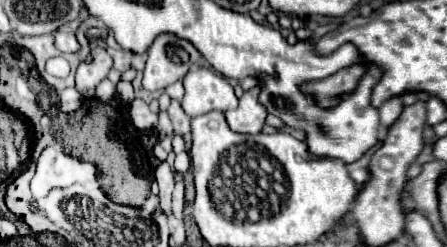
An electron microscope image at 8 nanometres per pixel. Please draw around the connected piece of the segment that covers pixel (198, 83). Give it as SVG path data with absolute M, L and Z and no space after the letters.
M194 66L188 76L184 76L184 90L182 108L190 118L210 110L226 112L238 106L238 98L228 80L210 68Z

